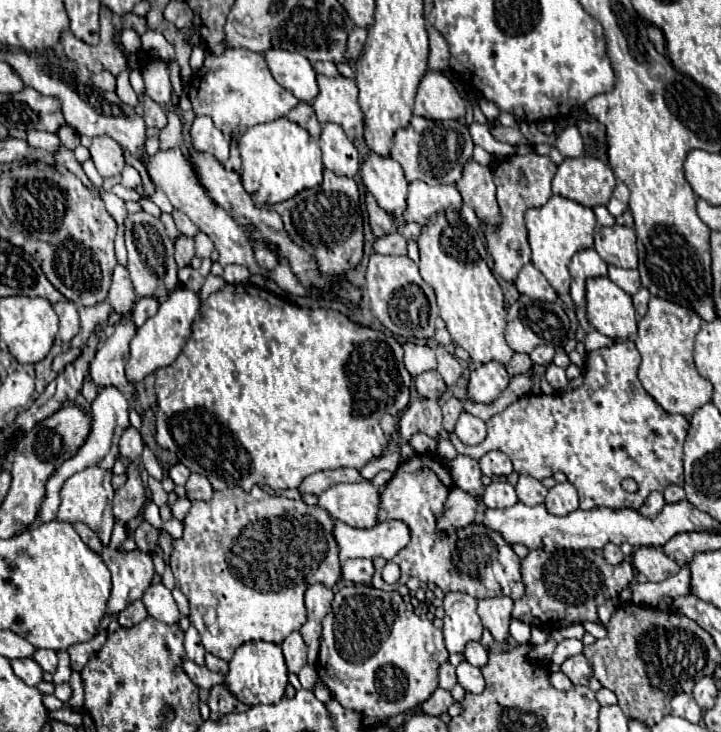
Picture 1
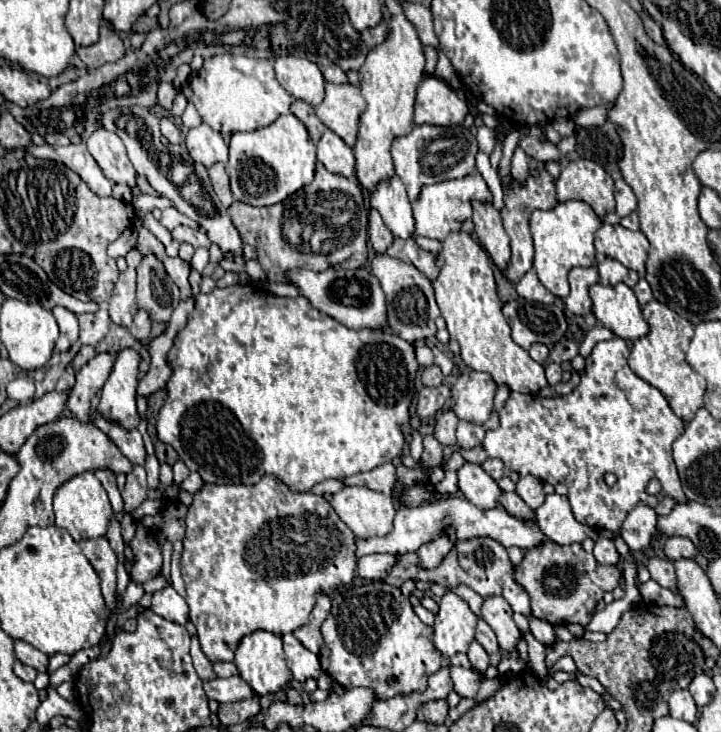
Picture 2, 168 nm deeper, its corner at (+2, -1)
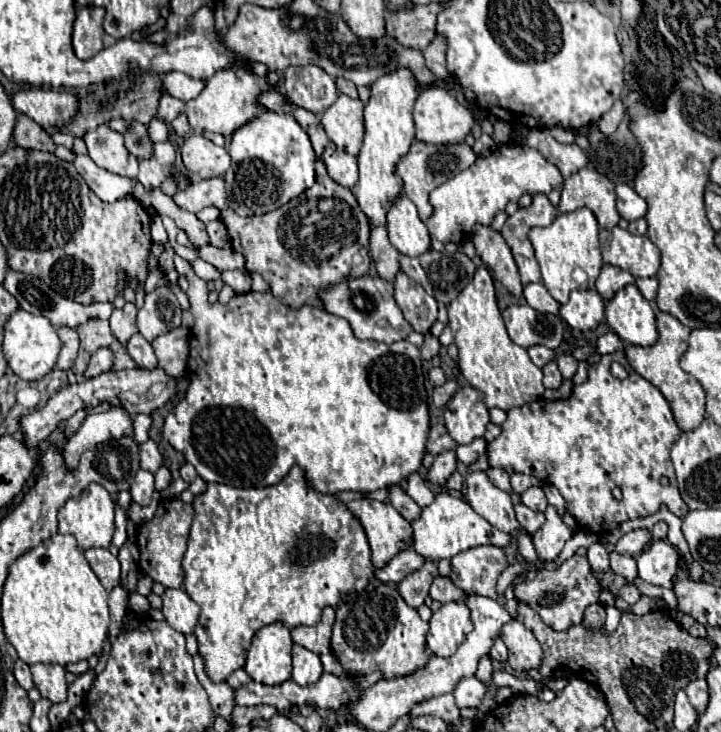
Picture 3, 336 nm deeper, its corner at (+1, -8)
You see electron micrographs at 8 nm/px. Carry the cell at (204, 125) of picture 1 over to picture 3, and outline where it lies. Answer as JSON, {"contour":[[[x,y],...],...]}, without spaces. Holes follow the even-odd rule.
{"contour":[[[190,134],[188,138],[184,138],[180,156],[194,182],[224,176],[230,166],[230,154],[202,134]]]}

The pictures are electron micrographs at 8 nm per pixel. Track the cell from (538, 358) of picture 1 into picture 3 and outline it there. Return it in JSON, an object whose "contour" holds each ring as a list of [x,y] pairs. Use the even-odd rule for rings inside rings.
{"contour":[[[536,344],[536,346],[530,346],[528,348],[528,356],[530,356],[530,360],[538,366],[538,368],[542,368],[546,362],[550,362],[552,358],[554,358],[554,350],[552,348],[546,348],[546,346],[542,346],[542,344]]]}

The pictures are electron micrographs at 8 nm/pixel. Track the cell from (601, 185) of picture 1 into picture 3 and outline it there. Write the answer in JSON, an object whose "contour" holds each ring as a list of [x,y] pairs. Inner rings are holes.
{"contour":[[[582,168],[564,180],[558,212],[574,212],[578,208],[592,210],[600,228],[614,228],[620,222],[614,184],[594,168]]]}

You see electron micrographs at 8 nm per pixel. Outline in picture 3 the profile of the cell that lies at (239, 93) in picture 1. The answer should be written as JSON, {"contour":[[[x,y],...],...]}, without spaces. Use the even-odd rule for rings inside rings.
{"contour":[[[234,66],[228,70],[220,70],[208,80],[206,88],[198,98],[186,102],[188,122],[196,134],[202,134],[204,130],[208,130],[214,134],[222,134],[224,138],[230,138],[236,128],[244,126],[248,120],[252,120],[264,110],[260,104],[256,104],[258,94],[264,90],[272,90],[272,88],[262,78],[250,74],[244,68]]]}

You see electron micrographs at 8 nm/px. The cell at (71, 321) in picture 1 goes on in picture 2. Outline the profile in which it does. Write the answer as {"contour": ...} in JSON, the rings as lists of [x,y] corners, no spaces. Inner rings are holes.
{"contour":[[[55,307],[53,309],[53,315],[57,319],[57,325],[59,325],[59,339],[57,339],[57,349],[59,351],[67,351],[77,339],[79,339],[79,325],[77,325],[77,317],[75,313],[71,313],[69,309],[65,307]]]}

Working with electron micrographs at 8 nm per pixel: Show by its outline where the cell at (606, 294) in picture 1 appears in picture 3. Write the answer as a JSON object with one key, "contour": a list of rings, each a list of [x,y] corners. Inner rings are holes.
{"contour":[[[636,284],[622,288],[606,302],[606,322],[626,344],[652,346],[658,340],[654,310]]]}

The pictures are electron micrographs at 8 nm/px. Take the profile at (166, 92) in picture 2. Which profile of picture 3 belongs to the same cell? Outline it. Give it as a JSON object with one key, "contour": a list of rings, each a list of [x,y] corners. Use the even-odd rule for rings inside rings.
{"contour":[[[162,96],[158,104],[158,118],[162,118],[164,122],[172,122],[182,110],[184,110],[184,102],[172,96]]]}

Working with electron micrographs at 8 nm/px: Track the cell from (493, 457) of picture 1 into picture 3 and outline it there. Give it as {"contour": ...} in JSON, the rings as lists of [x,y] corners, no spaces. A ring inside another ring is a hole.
{"contour":[[[488,468],[486,472],[488,472],[488,478],[490,478],[490,482],[494,486],[498,486],[500,490],[510,492],[510,476],[508,476],[506,470],[502,470],[502,468]]]}

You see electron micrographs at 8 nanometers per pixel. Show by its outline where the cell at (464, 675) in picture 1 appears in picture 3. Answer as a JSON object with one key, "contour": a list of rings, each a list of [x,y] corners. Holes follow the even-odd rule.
{"contour":[[[474,676],[462,678],[454,690],[454,698],[460,708],[478,708],[484,694],[486,694],[486,686]]]}

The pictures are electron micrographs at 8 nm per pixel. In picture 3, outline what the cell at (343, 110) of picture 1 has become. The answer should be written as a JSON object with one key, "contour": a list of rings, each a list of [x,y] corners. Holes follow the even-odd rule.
{"contour":[[[340,94],[338,100],[324,110],[320,122],[328,138],[344,152],[356,156],[364,138],[364,104]]]}

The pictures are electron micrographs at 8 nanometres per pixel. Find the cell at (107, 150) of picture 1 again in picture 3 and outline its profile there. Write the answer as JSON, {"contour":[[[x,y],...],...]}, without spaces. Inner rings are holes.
{"contour":[[[108,124],[98,126],[96,130],[86,132],[84,142],[88,146],[88,156],[104,170],[136,178],[138,160],[124,146],[124,136],[114,132]]]}

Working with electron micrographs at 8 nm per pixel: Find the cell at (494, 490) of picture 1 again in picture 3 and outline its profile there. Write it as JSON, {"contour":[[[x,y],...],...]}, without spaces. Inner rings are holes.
{"contour":[[[518,504],[516,506],[516,518],[518,522],[522,524],[522,528],[530,534],[534,534],[542,524],[544,524],[544,512],[536,512],[536,510],[530,510],[528,506],[524,504]]]}

